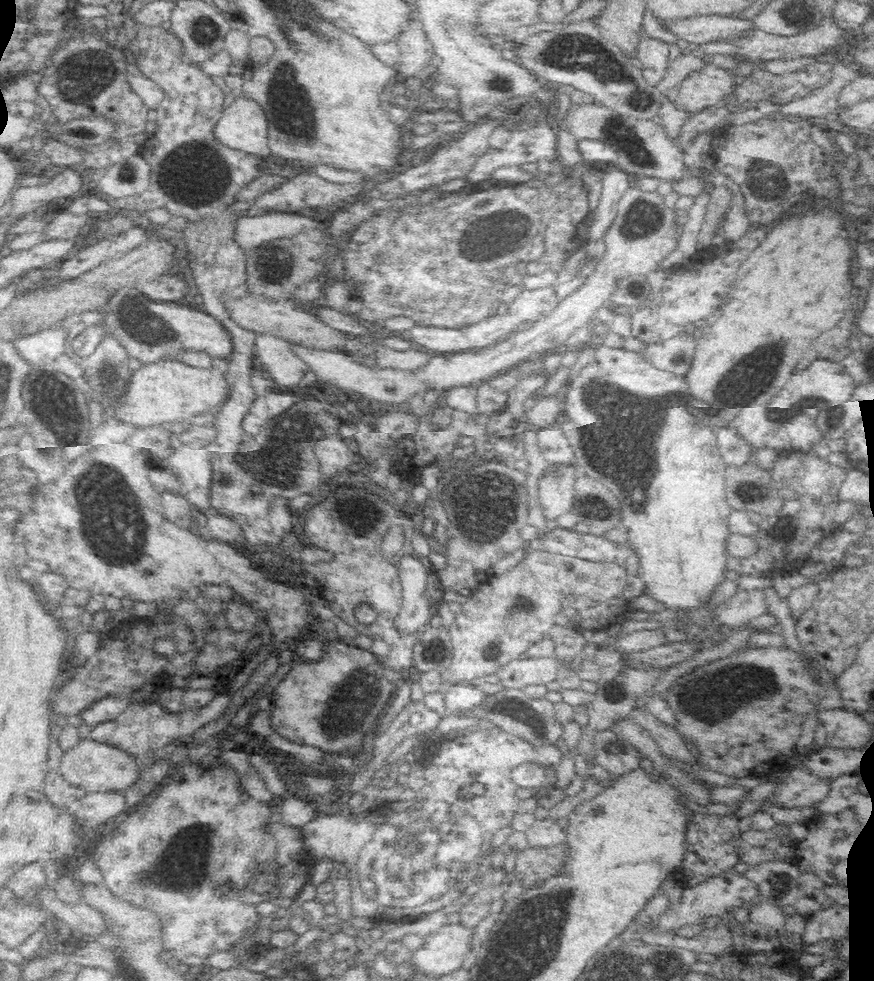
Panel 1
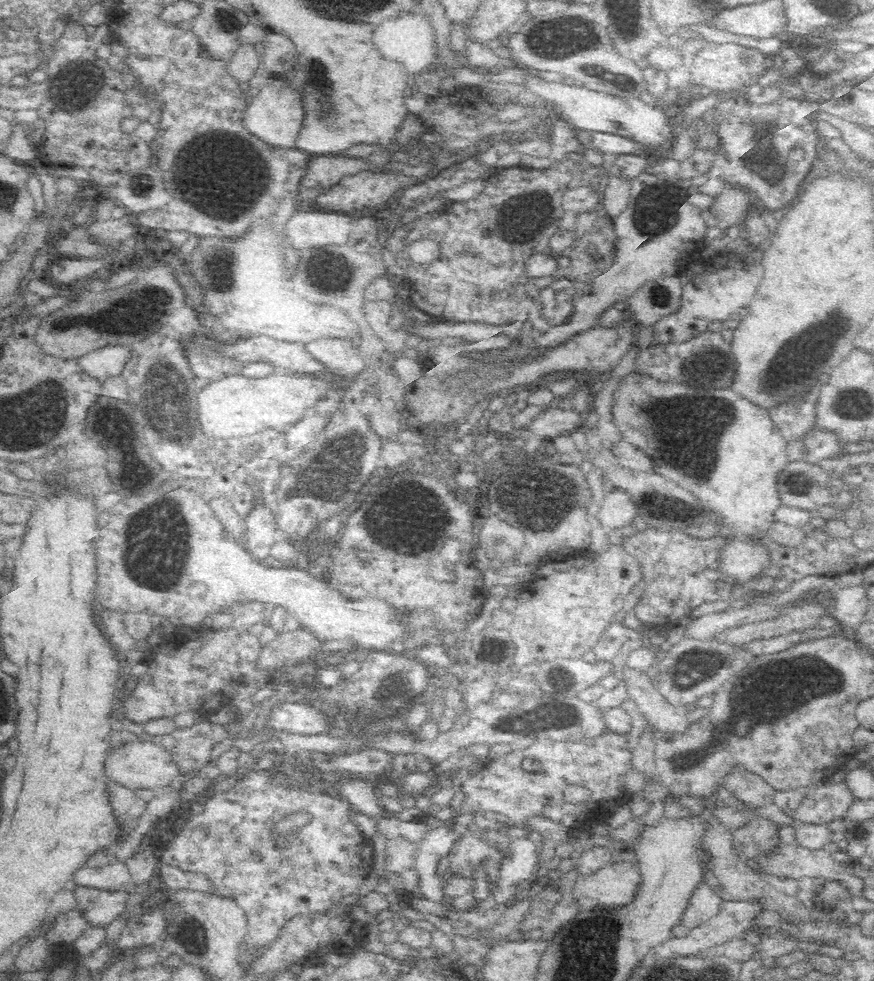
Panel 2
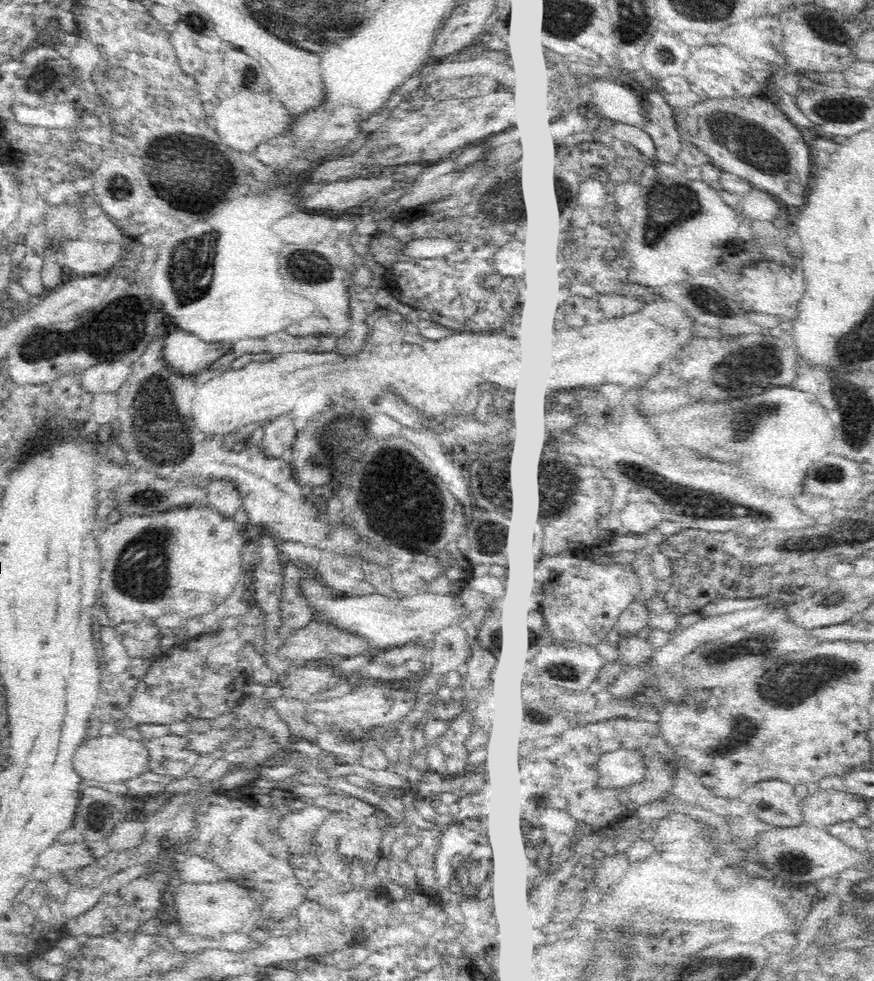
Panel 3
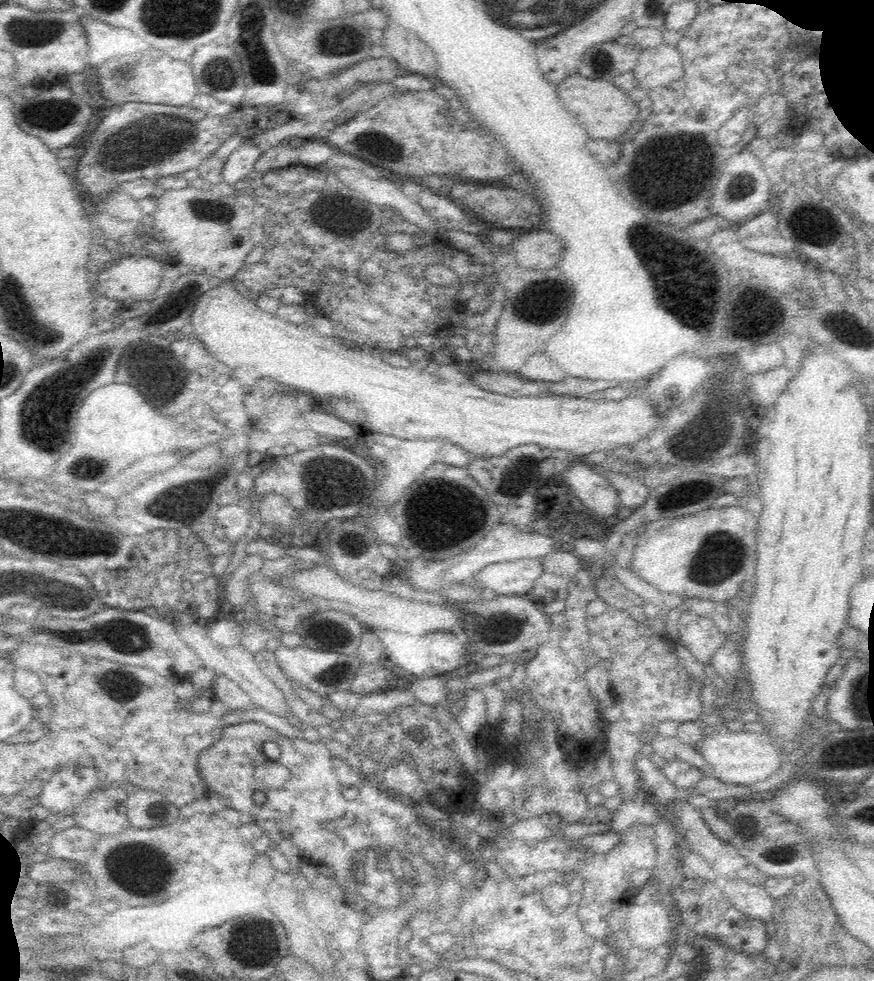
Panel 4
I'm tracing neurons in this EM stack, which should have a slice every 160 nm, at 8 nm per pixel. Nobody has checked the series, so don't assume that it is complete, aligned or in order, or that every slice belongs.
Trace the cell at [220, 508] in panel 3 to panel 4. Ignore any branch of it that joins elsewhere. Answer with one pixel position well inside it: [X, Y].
[633, 495]

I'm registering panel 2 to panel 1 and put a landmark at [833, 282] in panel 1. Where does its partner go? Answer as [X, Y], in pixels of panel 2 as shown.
[859, 285]

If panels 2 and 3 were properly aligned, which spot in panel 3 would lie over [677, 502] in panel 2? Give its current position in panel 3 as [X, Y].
[707, 498]

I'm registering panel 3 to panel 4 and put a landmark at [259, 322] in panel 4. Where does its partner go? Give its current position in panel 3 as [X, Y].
[624, 326]

